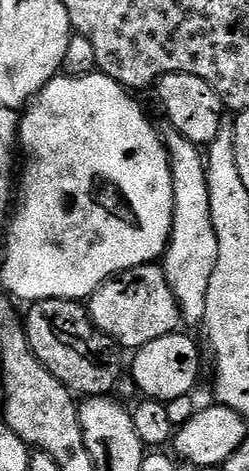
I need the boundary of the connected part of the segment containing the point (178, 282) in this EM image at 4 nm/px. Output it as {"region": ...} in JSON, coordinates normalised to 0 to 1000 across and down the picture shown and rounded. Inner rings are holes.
{"region":[[[643,253],[631,278],[671,318],[687,344],[687,393],[695,395],[695,442],[687,507],[647,552],[647,567],[703,639],[719,645],[731,677],[783,692],[811,690],[823,667],[823,624],[839,616],[839,590],[871,556],[871,497],[855,488],[839,446],[839,399],[831,352],[803,308],[759,301],[667,255]]]}

